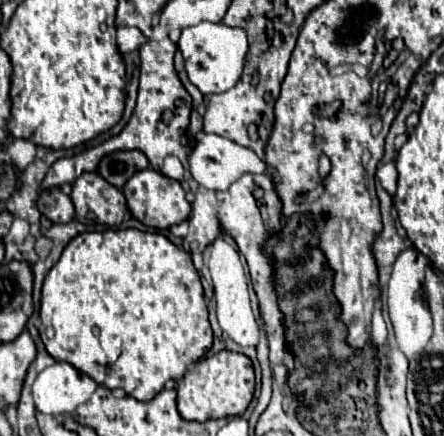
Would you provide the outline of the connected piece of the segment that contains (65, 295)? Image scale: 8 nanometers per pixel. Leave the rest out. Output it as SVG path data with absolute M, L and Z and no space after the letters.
M136 228L84 232L70 240L44 280L38 330L54 360L74 364L100 386L120 388L142 402L152 400L168 380L184 376L186 368L212 348L208 308L190 254L174 246L164 234Z

